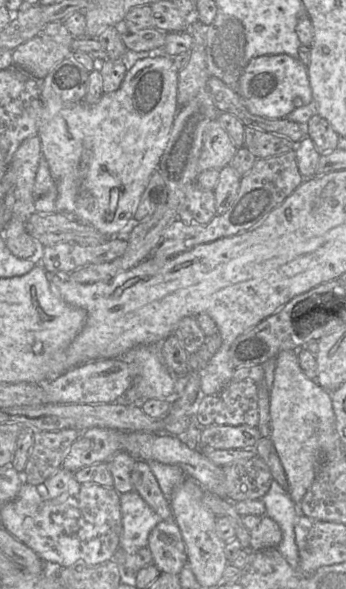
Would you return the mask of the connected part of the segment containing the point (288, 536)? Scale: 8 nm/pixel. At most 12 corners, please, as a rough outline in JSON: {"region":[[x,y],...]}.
{"region":[[273,479],[261,498],[266,515],[277,522],[277,546],[292,567],[299,564],[295,524],[298,506]]}

